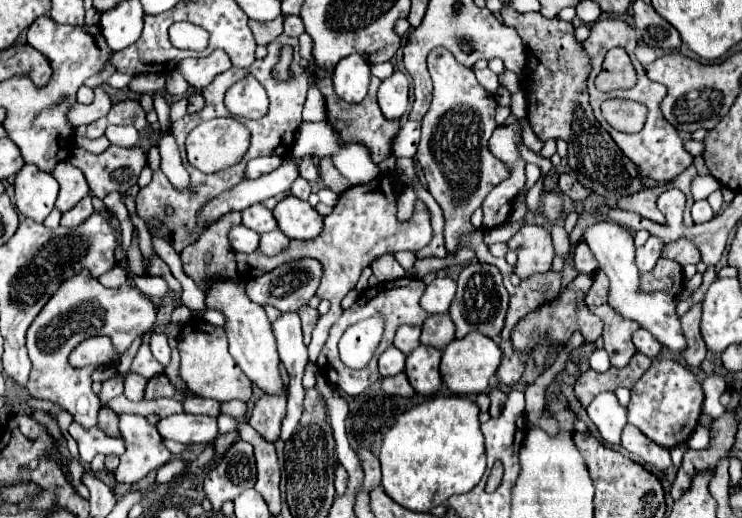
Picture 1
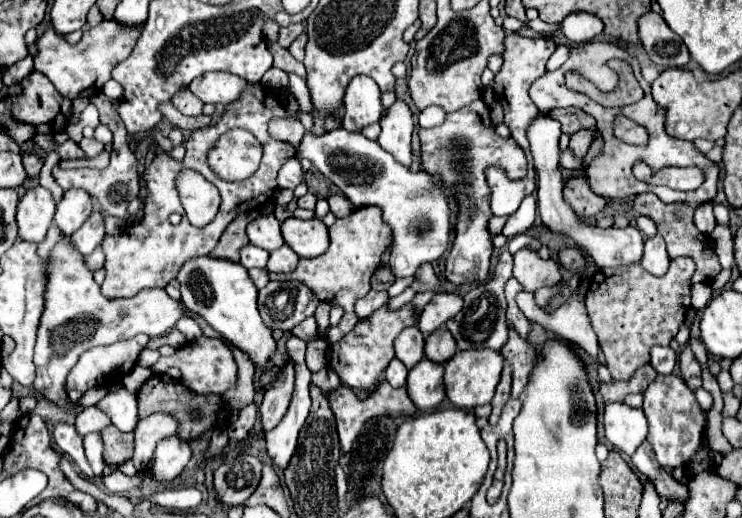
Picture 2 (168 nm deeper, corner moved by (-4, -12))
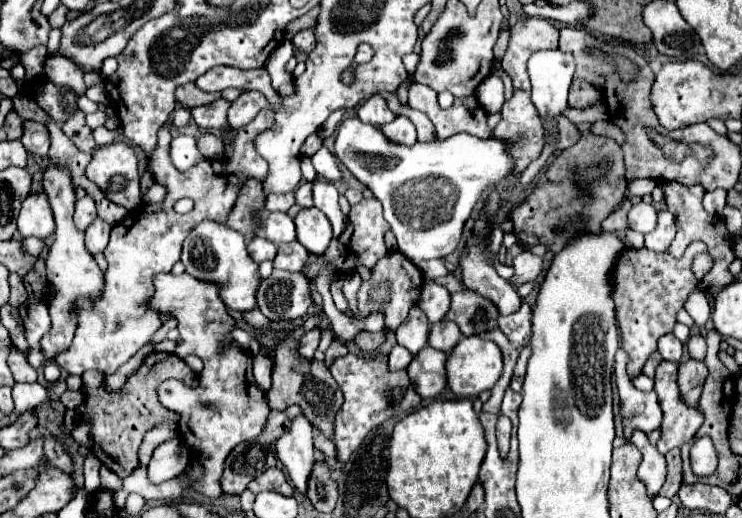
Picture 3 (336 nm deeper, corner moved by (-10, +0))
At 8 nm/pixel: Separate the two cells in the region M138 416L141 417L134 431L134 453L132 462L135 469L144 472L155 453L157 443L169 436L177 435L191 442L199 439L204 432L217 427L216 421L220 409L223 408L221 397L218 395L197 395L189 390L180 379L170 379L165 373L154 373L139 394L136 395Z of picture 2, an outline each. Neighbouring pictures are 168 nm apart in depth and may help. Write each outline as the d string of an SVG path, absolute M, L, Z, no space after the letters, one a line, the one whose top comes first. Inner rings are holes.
M154 373L143 384L136 397L139 417L148 417L156 412L167 412L173 415L179 421L176 435L187 442L195 438L199 439L204 432L215 429L218 414L223 408L221 397L218 395L197 395L183 385L180 379L170 379L170 376L165 373Z
M156 412L142 417L134 431L134 453L132 462L135 469L144 472L155 453L157 443L169 436L176 435L179 421L167 412Z

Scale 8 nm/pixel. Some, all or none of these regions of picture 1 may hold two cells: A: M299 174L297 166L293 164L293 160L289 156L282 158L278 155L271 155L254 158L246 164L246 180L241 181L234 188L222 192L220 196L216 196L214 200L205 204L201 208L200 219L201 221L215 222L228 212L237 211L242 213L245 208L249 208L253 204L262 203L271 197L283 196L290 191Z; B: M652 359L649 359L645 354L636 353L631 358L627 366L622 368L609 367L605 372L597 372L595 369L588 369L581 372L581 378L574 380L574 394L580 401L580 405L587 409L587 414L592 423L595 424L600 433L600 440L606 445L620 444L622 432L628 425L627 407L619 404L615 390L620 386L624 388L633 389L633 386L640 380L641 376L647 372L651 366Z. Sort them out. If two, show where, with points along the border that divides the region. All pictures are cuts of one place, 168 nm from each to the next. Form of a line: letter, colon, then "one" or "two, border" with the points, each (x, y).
A: two, border (283, 158), (281, 164), (272, 171), (255, 178), (246, 179)
B: two, border (614, 393), (612, 391), (602, 391), (586, 407)

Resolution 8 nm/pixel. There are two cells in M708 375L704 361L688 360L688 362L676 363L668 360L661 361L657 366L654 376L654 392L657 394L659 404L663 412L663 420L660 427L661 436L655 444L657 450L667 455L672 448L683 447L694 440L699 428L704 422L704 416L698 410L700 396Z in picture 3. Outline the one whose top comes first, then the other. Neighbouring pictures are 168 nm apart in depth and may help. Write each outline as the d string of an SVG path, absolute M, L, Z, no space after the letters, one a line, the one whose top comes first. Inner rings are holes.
M688 360L678 363L678 387L680 396L687 407L698 407L708 375L704 361Z
M663 360L661 364L657 366L654 376L654 392L657 394L663 412L663 420L660 427L661 436L655 445L657 450L663 455L667 455L667 452L672 448L683 447L686 443L694 440L695 434L697 434L704 422L704 416L701 411L698 410L698 407L687 407L680 396L677 383L678 368L678 363Z

